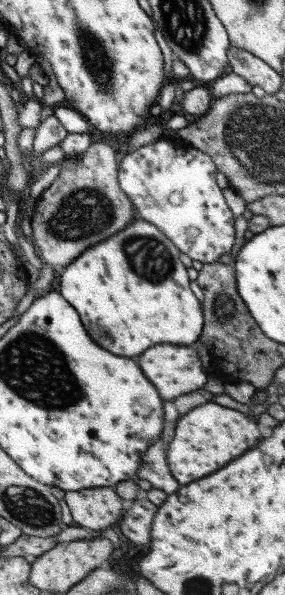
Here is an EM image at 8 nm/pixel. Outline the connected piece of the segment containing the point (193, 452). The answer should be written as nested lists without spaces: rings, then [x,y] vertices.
[[[204,403],[178,417],[172,441],[166,447],[168,469],[180,485],[186,485],[198,477],[210,475],[244,451],[254,449],[258,441],[262,441],[262,435],[256,427],[256,421],[250,421],[246,415],[234,409],[226,409],[216,403]]]

